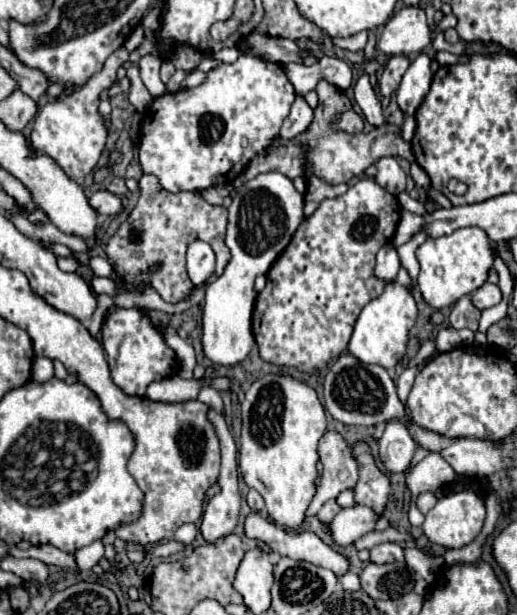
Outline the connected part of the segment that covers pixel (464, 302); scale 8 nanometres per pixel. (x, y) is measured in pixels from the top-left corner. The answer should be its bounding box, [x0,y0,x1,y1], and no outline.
[449,295,481,331]

